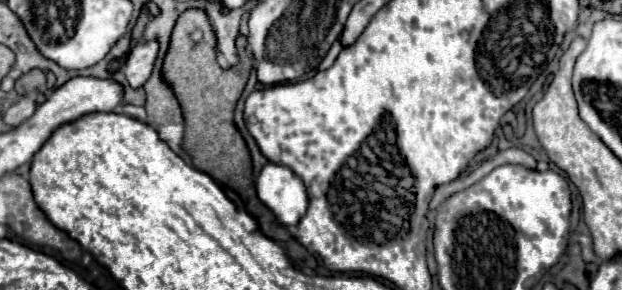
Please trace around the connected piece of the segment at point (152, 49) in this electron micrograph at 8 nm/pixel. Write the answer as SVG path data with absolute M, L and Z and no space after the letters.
M142 37L142 39L138 39L136 47L130 51L130 55L124 63L124 75L134 89L142 87L148 81L148 77L152 75L154 59L158 57L158 49L160 49L158 39L146 41Z

